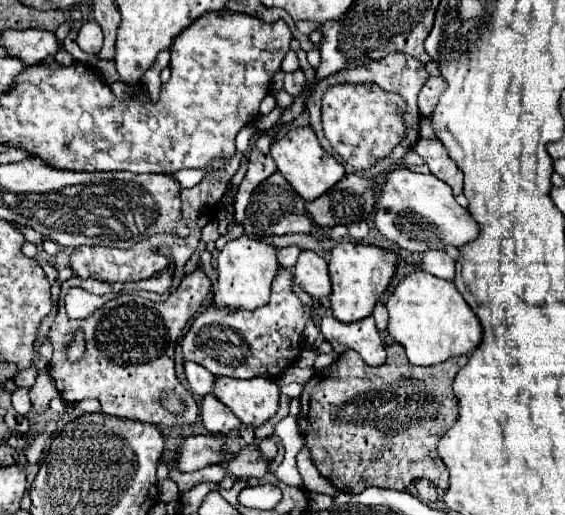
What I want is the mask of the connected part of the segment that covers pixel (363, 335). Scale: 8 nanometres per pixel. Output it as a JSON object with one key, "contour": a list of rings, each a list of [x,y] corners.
{"contour":[[[325,315],[319,325],[325,341],[333,345],[335,353],[353,349],[367,365],[385,363],[385,345],[379,337],[373,317],[365,317],[355,323],[341,323],[331,315]]]}

